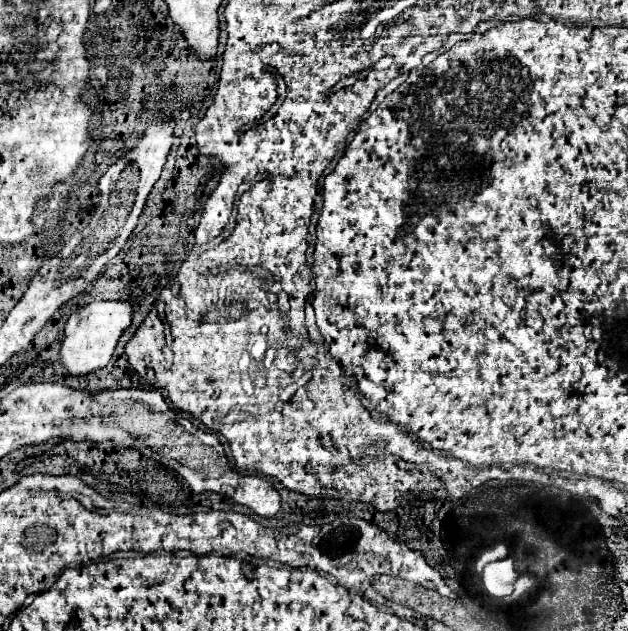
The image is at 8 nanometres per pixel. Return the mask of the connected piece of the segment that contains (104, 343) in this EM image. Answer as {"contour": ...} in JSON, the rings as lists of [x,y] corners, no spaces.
{"contour":[[[91,302],[73,312],[65,324],[65,336],[59,350],[59,362],[71,376],[89,374],[109,364],[121,332],[131,324],[133,308],[129,302]]]}

